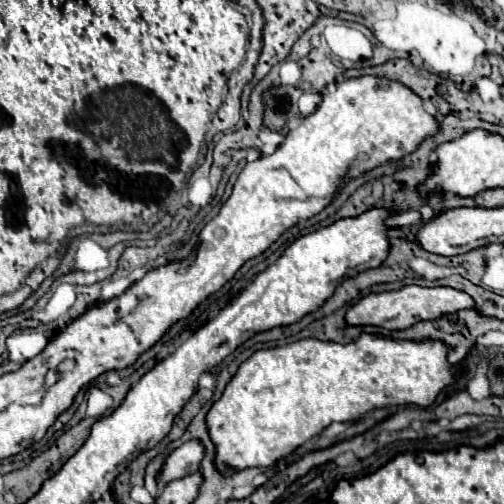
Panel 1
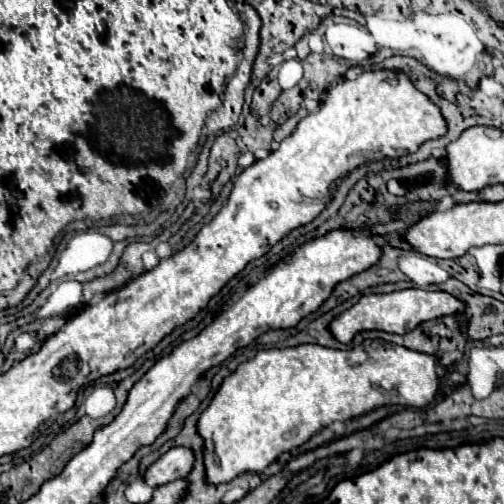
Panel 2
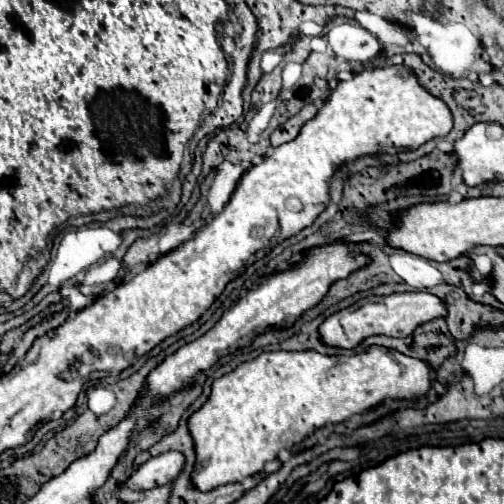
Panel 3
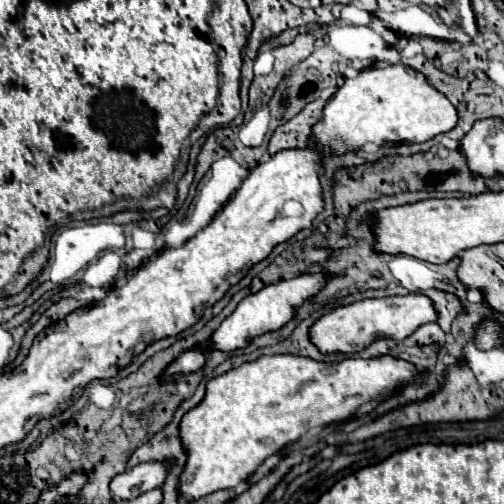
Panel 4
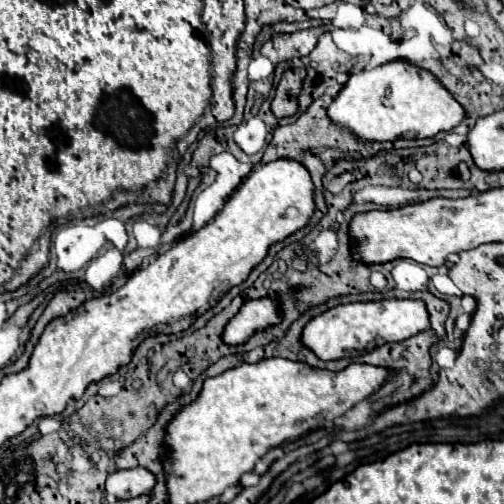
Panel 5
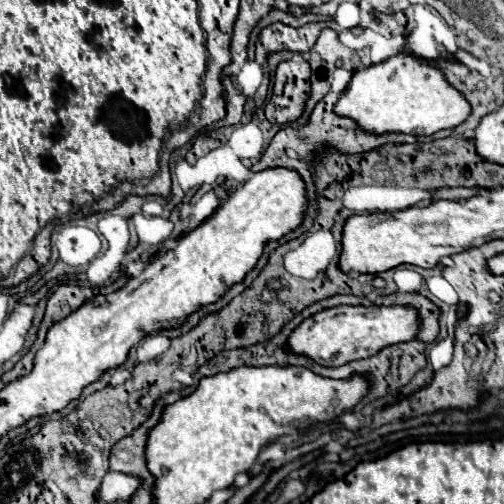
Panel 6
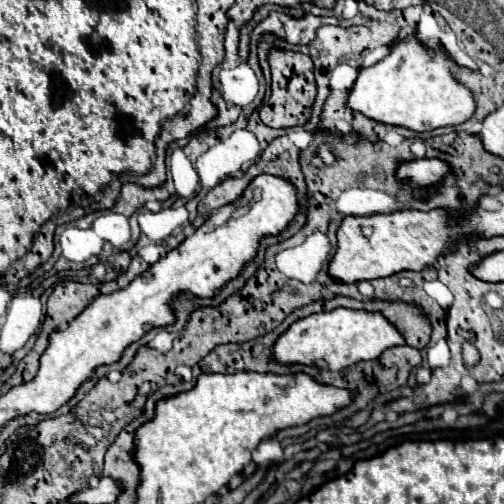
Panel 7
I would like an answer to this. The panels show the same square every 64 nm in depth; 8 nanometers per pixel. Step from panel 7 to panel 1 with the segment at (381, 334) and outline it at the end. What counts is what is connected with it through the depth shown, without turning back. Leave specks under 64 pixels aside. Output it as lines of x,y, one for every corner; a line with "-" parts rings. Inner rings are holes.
404,286
392,292
368,294
358,304
346,312
346,324
350,326
380,326
386,330
406,330
420,320
436,320
446,314
454,314
464,308
474,308
474,300
454,288
422,288
422,286

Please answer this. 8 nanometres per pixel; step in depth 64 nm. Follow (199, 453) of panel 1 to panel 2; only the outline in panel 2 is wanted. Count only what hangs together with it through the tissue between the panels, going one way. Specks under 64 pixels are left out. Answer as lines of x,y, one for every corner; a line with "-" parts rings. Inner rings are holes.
170,448
166,454
162,454
154,464
148,466
142,480
150,488
158,488
162,484
168,484
172,480
184,478
192,470
194,454
188,448

